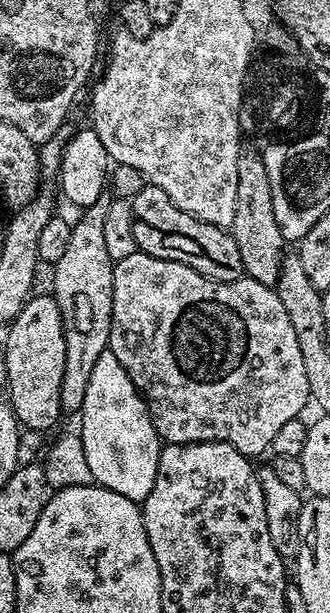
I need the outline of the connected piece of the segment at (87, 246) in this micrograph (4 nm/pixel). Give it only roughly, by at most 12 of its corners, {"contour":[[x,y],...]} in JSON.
{"contour":[[104,195],[78,214],[51,289],[65,331],[63,413],[111,344]]}

